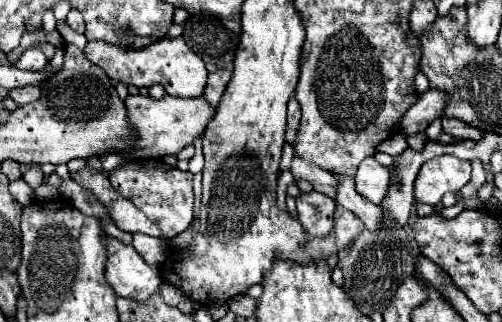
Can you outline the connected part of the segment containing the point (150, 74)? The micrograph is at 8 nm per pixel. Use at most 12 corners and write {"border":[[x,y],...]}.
{"border":[[181,37],[143,49],[89,41],[83,51],[111,79],[157,83],[201,97],[205,63]]}

